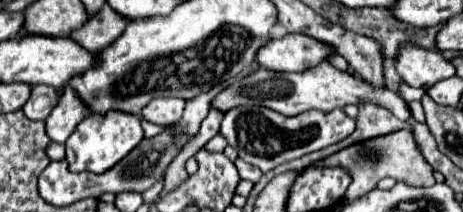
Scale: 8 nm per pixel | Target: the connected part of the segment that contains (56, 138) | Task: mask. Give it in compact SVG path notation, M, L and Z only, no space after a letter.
M67 88L59 100L59 104L53 108L49 118L45 120L47 136L53 142L65 142L69 134L75 130L75 126L87 116L87 108L79 104L79 96Z

